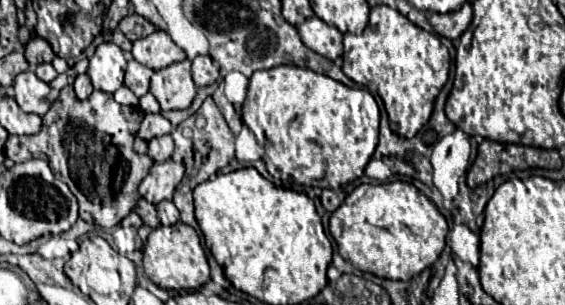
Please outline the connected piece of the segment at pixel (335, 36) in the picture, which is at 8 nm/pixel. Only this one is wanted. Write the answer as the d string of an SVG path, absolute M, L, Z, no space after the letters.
M312 16L296 28L298 28L302 42L314 52L330 60L336 60L338 56L342 56L342 32L336 30L334 26L328 26L320 18Z

